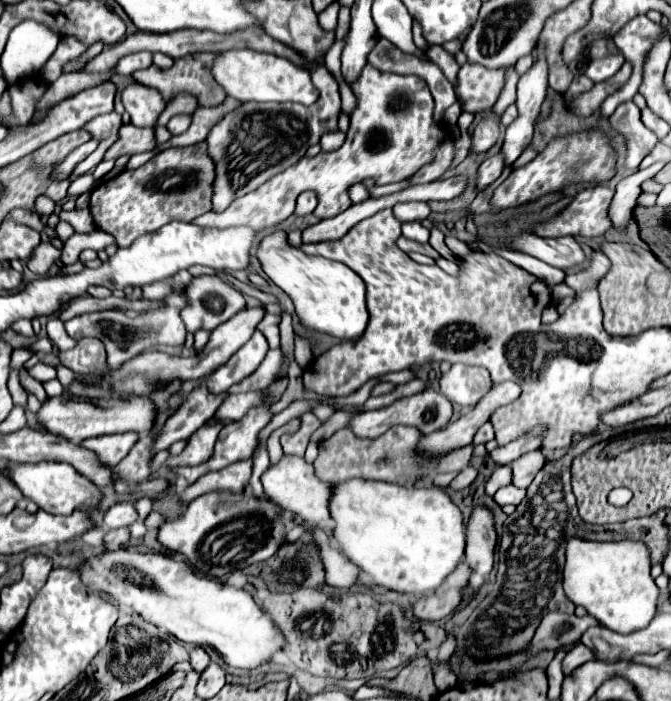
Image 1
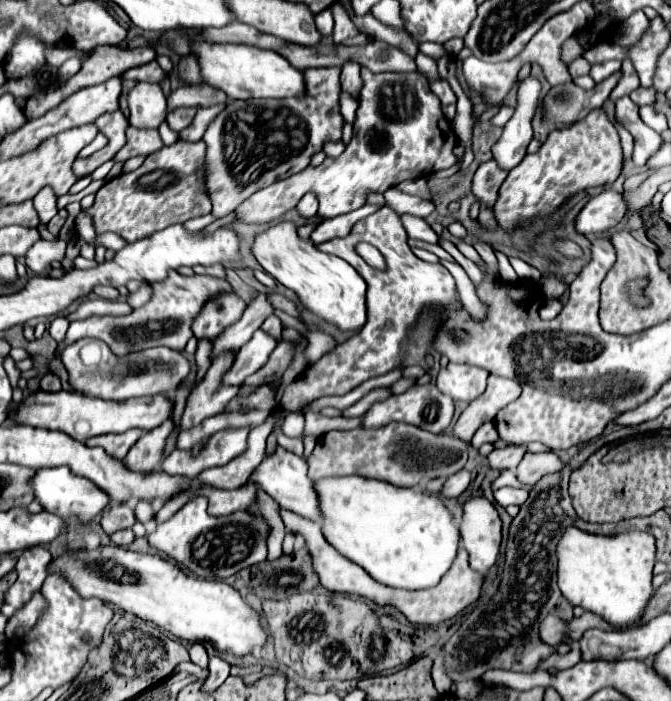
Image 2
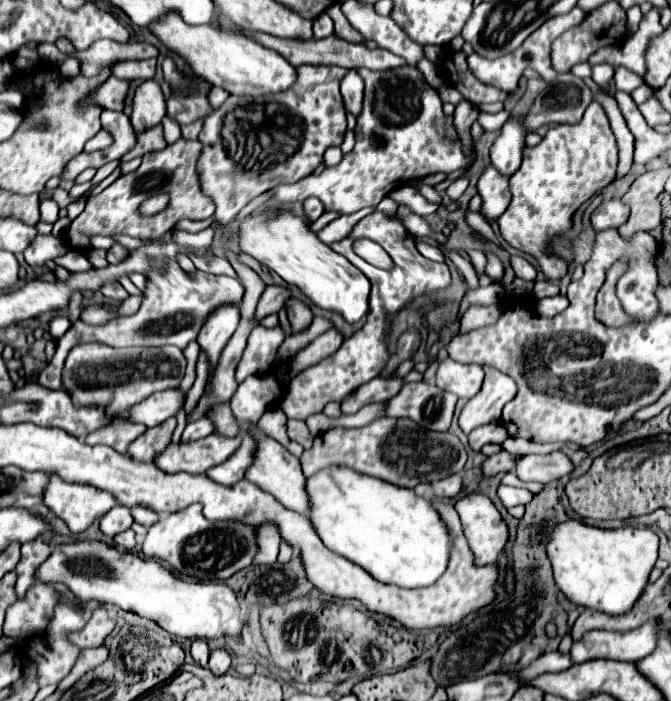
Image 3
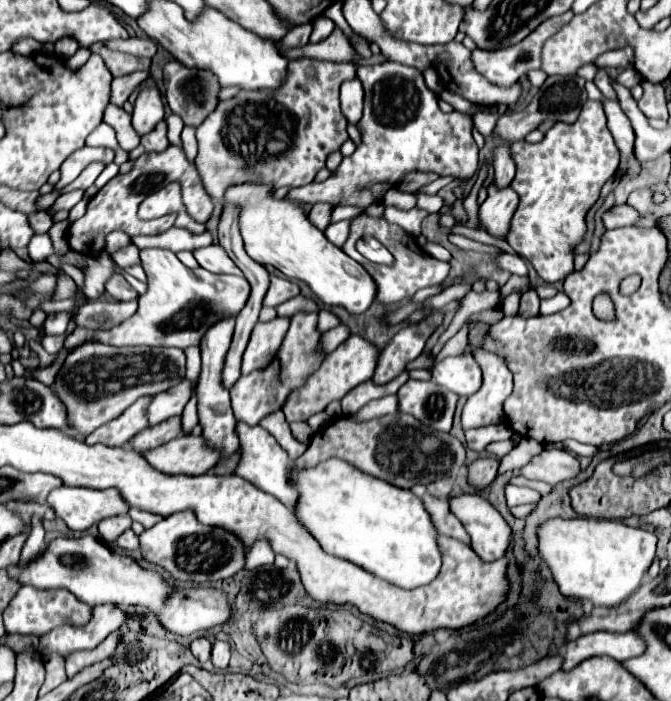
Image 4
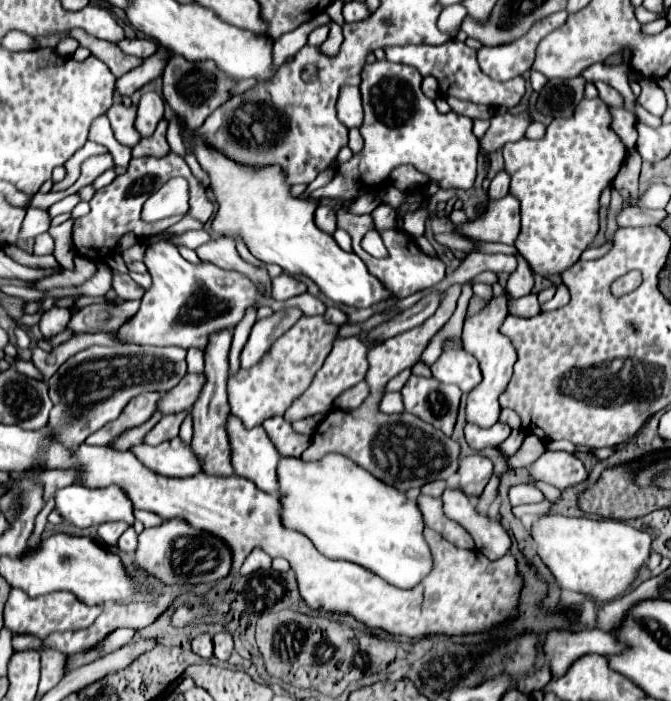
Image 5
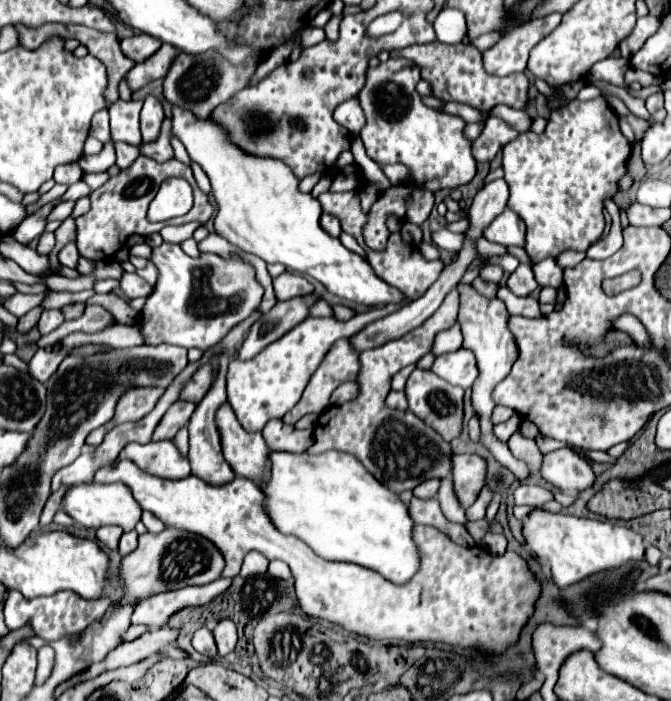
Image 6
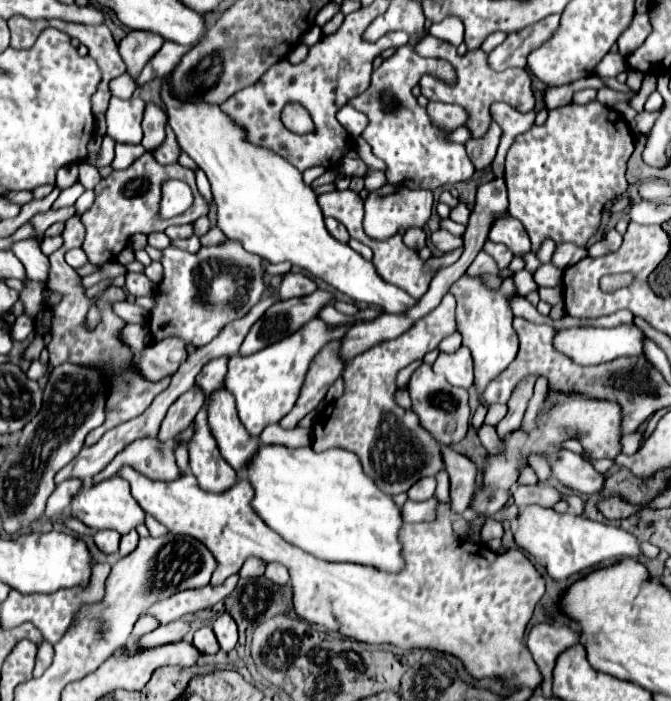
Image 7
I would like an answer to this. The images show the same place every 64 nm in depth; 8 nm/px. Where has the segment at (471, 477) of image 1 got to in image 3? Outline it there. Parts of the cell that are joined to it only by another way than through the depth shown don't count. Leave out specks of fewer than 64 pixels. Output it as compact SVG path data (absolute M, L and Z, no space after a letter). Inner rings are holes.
M458 474L432 484L432 490L434 490L434 494L438 498L452 498L452 496L456 496L460 492L460 488L462 488L462 478Z

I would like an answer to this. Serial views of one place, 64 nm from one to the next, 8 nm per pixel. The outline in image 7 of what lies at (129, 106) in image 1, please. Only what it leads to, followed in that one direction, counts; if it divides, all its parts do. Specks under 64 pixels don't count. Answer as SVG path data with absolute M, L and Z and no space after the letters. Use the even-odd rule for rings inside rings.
M156 104L146 106L144 120L142 120L142 130L144 130L142 146L148 152L154 152L166 138L166 114L160 106L156 106Z

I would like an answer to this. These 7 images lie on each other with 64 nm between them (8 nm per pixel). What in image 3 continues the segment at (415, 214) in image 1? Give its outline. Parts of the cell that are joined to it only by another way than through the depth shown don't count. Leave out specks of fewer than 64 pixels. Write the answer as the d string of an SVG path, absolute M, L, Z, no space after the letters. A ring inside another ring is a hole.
M402 186L402 188L396 188L388 194L396 204L406 204L414 214L418 216L428 216L428 214L434 214L438 210L438 204L434 202L428 202L416 188L412 186Z

